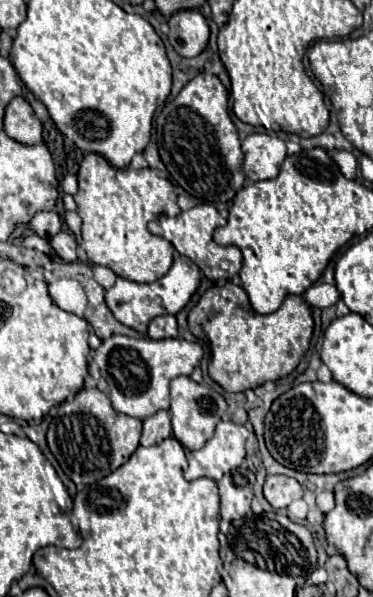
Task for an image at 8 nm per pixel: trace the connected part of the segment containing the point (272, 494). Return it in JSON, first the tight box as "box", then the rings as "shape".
{"box":[264,476,302,510],"shape":[[[268,476],[264,484],[264,496],[276,510],[286,508],[290,502],[302,498],[302,486],[290,476]]]}

